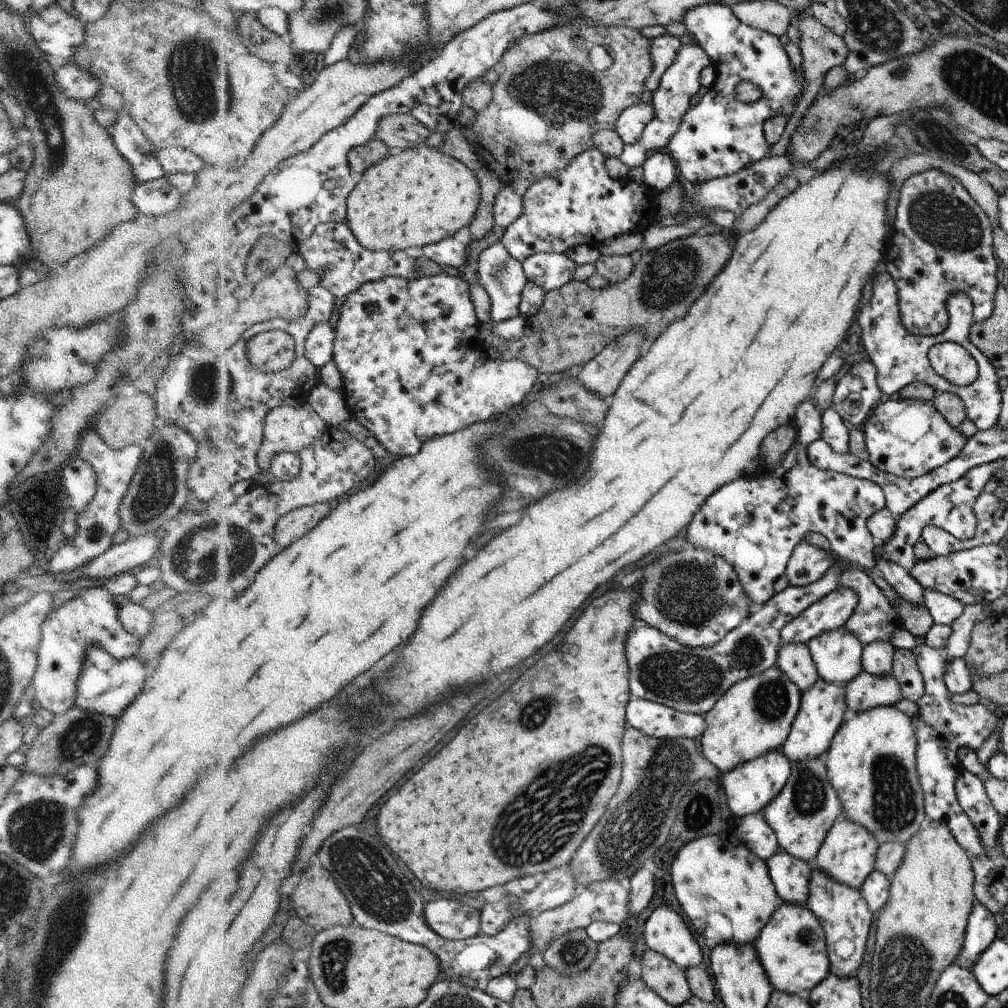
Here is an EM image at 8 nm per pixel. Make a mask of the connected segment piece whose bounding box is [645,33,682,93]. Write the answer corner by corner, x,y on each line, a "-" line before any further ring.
668,33
652,40
650,57
653,58
653,73
645,84
646,90
652,93
658,91
665,73
676,62
681,46
678,38

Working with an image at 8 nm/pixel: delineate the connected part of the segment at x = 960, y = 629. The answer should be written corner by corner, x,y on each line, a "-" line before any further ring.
978,602
966,605
963,614
951,625
952,635
945,646
933,648
929,645
916,645
911,650
925,684
925,692
916,703
917,715
910,717
918,740
916,766
921,788
924,790
925,812
929,820
948,825
953,836
970,857
985,855
985,844
981,840
980,830
969,820
968,814
957,800
956,785
958,770
961,767
958,750
963,747
974,751
980,749
980,746
1000,723
1001,713
988,703
979,703
974,706
954,704
951,700
952,694
945,684
945,673
950,662
962,659
966,655
974,626
990,614
993,612
989,604

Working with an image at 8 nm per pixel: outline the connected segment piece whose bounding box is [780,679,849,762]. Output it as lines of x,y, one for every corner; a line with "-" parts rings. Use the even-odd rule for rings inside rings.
819,679
813,688
802,696
798,724
794,724
794,732
789,733
790,740
785,741
780,752
784,753
790,762
813,760
824,756
829,751
834,736
837,735
848,715
845,685

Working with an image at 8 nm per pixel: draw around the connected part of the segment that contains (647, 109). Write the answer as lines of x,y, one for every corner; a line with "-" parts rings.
639,103
622,112
617,121
615,132
623,139
626,146
639,142
644,128
655,118
652,104

